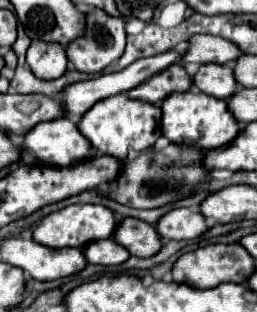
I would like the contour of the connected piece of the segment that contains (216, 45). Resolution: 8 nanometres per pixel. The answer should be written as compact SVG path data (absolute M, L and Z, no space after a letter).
M199 34L199 36L193 36L189 42L191 42L191 48L185 52L183 62L231 64L241 54L241 50L233 42L219 36Z

